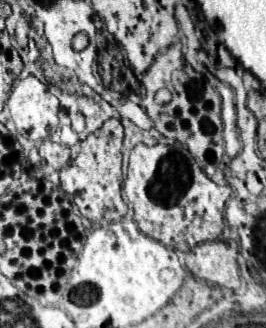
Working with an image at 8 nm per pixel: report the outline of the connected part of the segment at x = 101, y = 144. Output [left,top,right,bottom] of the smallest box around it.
[60,118,128,226]

